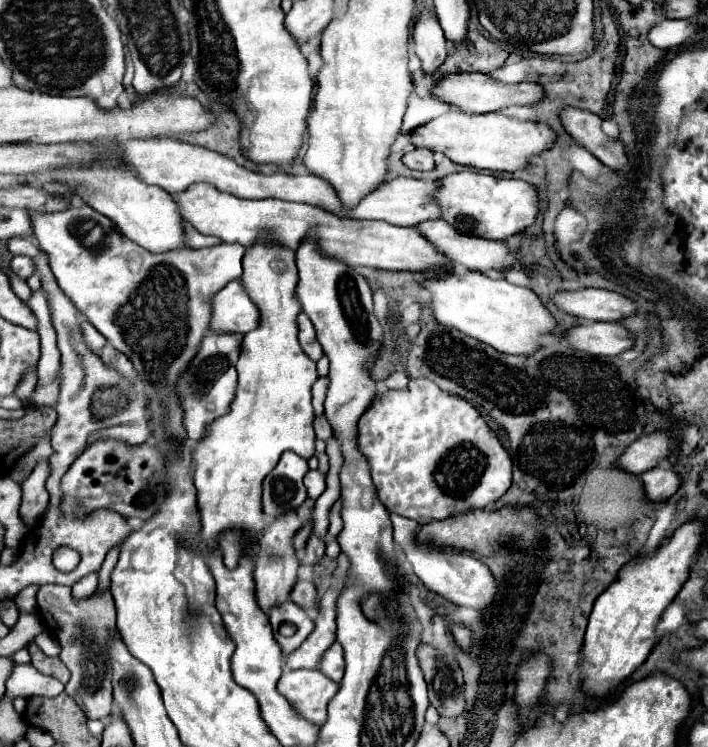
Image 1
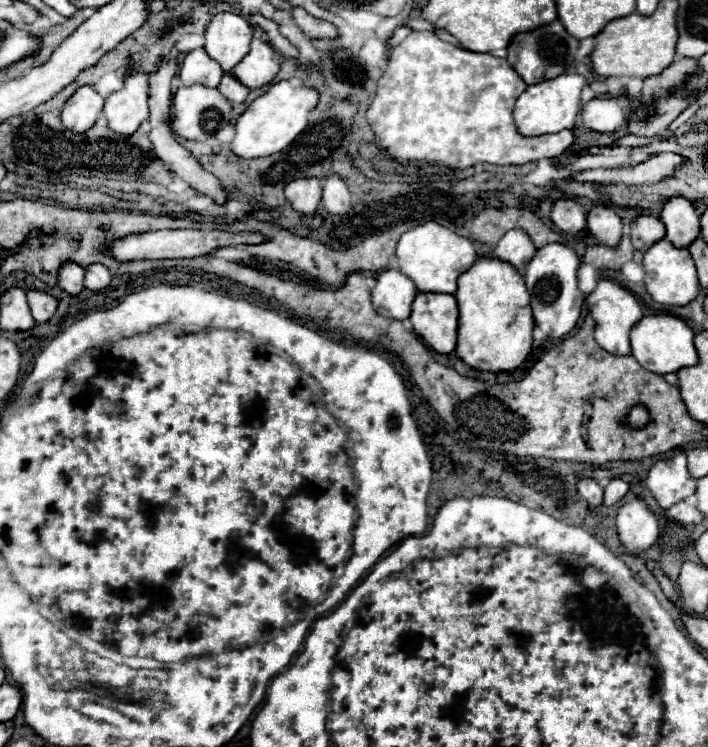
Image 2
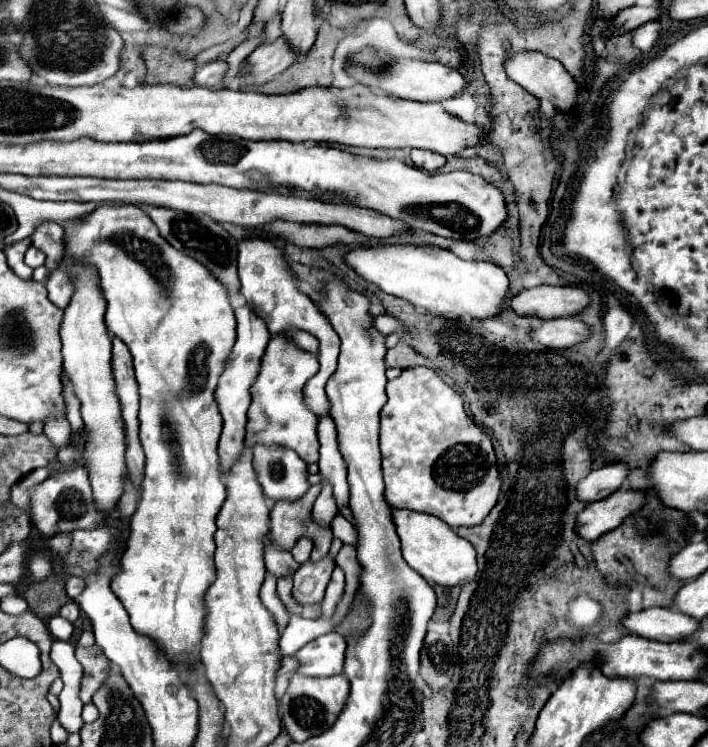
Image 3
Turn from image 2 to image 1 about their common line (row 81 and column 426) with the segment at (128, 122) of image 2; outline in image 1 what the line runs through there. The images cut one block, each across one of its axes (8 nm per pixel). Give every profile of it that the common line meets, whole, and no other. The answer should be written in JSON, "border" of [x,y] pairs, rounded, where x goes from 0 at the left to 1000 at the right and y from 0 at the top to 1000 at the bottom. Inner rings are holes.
{"border":[[[638,147],[588,171],[579,179],[579,190],[590,198],[624,203],[644,220],[667,222],[675,228],[695,228],[695,230],[732,230],[749,222],[749,214],[754,209],[763,209],[766,203],[782,195],[785,177],[777,169],[768,169],[768,163],[732,161],[701,150],[667,155],[650,147]]]}

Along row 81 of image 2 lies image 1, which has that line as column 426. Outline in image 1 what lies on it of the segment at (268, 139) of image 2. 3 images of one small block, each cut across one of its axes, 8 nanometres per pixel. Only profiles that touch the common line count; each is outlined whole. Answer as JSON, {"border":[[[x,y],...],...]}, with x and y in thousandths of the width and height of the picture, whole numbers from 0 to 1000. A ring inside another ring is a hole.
{"border":[[[678,364],[630,367],[599,378],[599,386],[610,394],[610,418],[621,434],[638,436],[712,474],[754,474],[763,469],[763,452],[780,447],[788,436],[785,426],[749,386],[720,380],[715,372],[698,375]]]}

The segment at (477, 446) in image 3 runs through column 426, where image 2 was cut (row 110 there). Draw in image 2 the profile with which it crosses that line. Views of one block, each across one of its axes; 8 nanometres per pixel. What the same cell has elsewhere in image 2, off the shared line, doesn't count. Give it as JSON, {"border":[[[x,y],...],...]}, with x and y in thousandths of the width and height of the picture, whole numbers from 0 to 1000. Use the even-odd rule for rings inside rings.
{"border":[[[582,43],[565,62],[554,64],[548,78],[548,96],[537,104],[528,137],[523,139],[517,155],[540,198],[562,214],[610,214],[627,217],[638,225],[661,225],[672,217],[734,222],[794,206],[811,190],[808,174],[768,182],[737,182],[732,177],[723,161],[723,150],[732,129],[740,120],[743,112],[715,78],[650,67],[636,56],[624,56],[610,43]]]}

